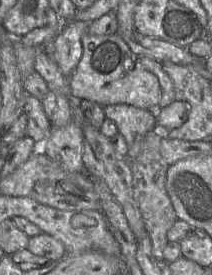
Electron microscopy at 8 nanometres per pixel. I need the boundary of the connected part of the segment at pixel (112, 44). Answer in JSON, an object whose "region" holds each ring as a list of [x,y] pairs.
{"region":[[[87,32],[81,39],[83,52],[73,74],[68,79],[72,98],[77,101],[89,100],[101,106],[114,104],[128,104],[141,109],[156,111],[162,95],[161,87],[157,77],[145,69],[139,62],[127,43],[118,34],[96,36]]]}

